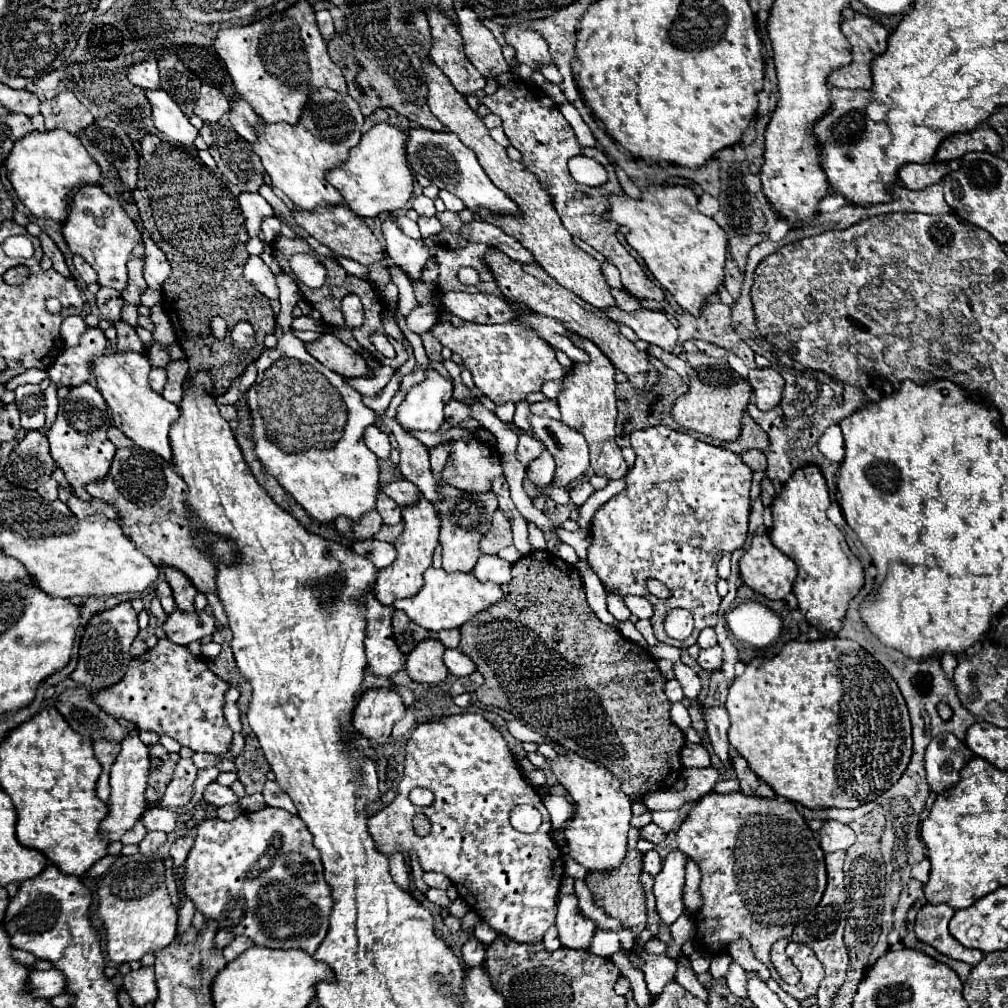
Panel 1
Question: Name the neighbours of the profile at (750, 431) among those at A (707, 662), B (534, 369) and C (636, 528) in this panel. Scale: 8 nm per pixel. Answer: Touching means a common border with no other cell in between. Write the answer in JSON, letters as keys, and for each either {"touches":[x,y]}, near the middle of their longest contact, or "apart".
{"A":"apart","B":"apart","C":{"touches":[731,451]}}

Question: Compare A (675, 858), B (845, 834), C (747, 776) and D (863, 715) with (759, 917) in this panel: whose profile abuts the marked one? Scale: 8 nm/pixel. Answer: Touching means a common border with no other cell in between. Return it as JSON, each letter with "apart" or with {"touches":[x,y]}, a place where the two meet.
{"A":{"touches":[681,851]},"B":{"touches":[819,842]},"C":{"touches":[747,794]},"D":{"touches":[787,799]}}

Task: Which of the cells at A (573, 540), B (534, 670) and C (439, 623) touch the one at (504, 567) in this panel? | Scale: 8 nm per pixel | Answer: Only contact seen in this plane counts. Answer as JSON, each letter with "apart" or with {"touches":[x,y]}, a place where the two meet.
{"A":"apart","B":{"touches":[510,578]},"C":{"touches":[484,581]}}

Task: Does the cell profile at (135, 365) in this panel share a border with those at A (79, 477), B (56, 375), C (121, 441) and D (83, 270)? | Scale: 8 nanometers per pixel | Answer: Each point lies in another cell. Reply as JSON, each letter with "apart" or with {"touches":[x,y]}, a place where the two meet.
{"A":{"touches":[106,404]},"B":{"touches":[97,357]},"C":{"touches":[123,433]},"D":"apart"}

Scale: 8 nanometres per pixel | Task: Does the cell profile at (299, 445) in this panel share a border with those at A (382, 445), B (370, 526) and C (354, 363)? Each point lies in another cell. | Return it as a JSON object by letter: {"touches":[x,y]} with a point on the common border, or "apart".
{"A":{"touches":[366,443]},"B":{"touches":[363,515]},"C":{"touches":[322,363]}}

